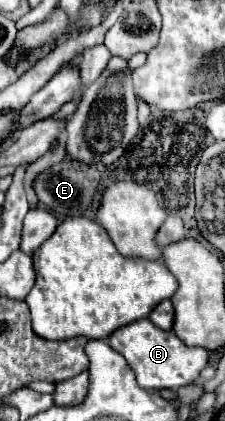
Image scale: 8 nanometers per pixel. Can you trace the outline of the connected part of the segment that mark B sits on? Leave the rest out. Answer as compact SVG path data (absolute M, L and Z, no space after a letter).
M148 318L136 320L122 330L116 330L108 338L108 342L116 352L126 358L130 368L136 372L136 380L142 388L176 390L180 386L188 386L200 378L200 372L208 364L208 350L186 346L184 342L180 342L180 338L176 338L174 332L160 330Z

